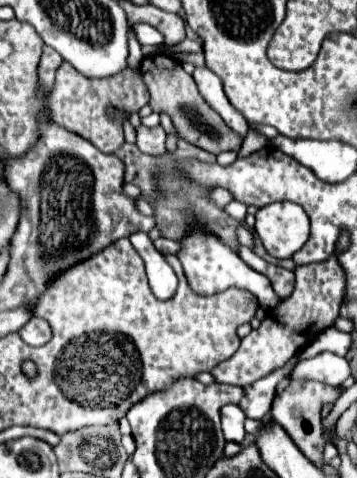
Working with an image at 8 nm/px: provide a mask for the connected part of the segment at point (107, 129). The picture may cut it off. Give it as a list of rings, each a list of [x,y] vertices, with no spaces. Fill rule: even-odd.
[[[59,66],[57,70],[57,80],[55,86],[47,98],[51,116],[57,124],[65,126],[67,130],[81,134],[89,142],[93,142],[101,152],[115,152],[121,148],[125,142],[123,138],[123,128],[121,128],[121,118],[123,114],[129,116],[131,112],[137,112],[139,108],[149,102],[149,90],[142,80],[141,72],[127,68],[121,70],[119,74],[113,74],[109,78],[87,78],[81,72],[77,72],[73,66]],[[107,106],[117,108],[117,118],[111,120],[105,114]]]

